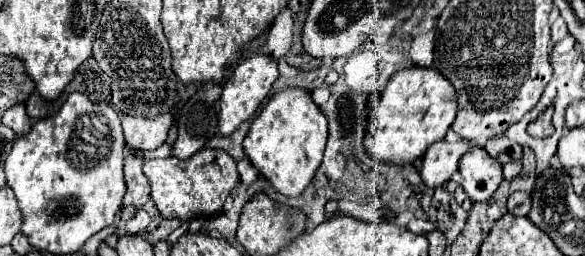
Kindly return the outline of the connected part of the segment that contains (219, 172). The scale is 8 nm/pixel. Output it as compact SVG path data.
M200 150L188 160L176 160L172 156L164 160L146 160L142 170L150 182L152 202L168 220L178 218L186 222L192 218L218 216L232 188L238 184L236 162L224 150Z

